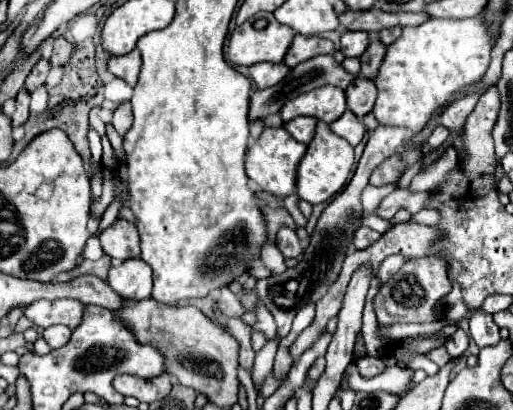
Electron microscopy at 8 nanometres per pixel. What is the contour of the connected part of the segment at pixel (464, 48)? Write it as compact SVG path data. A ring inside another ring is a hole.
M479 17L429 19L417 27L403 27L401 37L387 47L379 75L375 77L379 95L373 115L381 125L409 127L413 133L419 133L439 105L485 75L491 47L493 39Z

